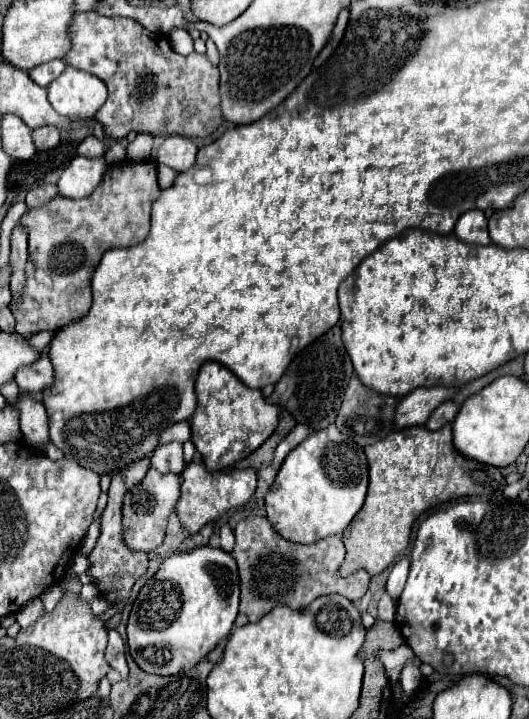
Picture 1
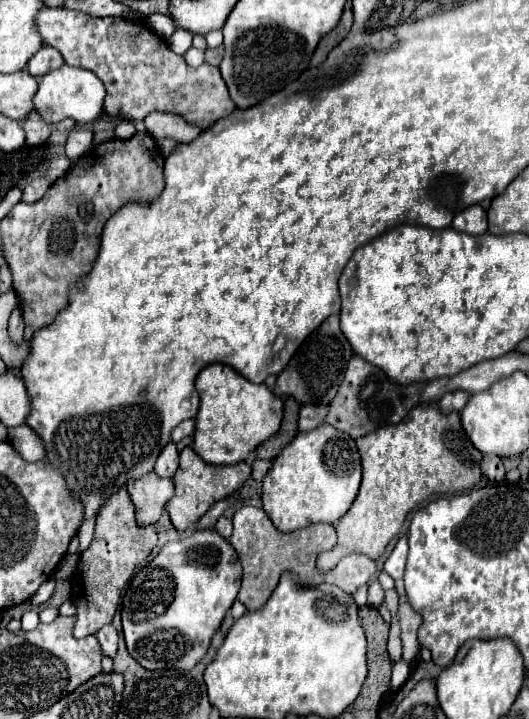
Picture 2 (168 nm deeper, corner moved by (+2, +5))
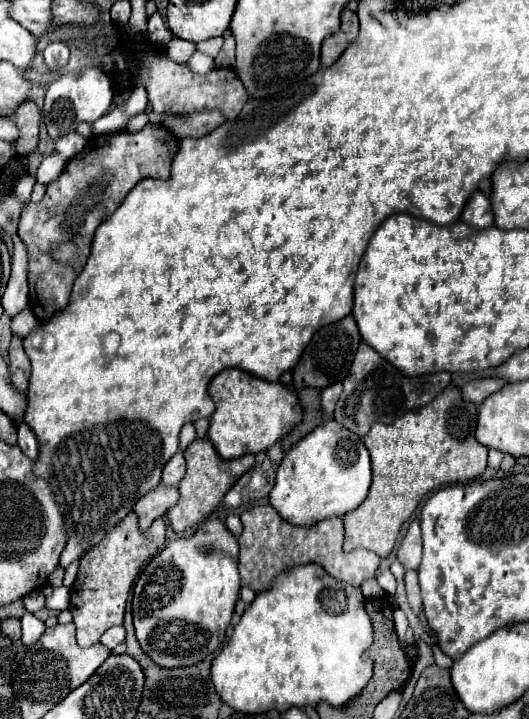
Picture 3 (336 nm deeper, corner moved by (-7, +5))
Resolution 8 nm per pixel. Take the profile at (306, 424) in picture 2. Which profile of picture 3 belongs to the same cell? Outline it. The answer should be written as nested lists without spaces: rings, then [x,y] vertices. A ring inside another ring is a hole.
[[[332,384],[332,388],[324,388],[322,390],[322,410],[324,410],[326,418],[332,416],[340,392],[342,392],[342,384]]]

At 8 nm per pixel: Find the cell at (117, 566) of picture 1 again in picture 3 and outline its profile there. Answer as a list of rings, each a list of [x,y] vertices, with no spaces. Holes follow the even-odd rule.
[[[130,512],[116,528],[108,532],[108,538],[100,546],[82,556],[76,582],[70,590],[70,612],[80,648],[96,644],[110,626],[122,624],[130,588],[144,564],[148,564],[164,548],[164,540],[166,524],[162,518],[158,518],[158,524],[154,524],[154,532],[140,532],[138,518],[134,512]]]

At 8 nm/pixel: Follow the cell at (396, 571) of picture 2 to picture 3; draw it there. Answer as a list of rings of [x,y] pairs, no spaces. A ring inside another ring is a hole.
[[[412,520],[410,528],[400,544],[398,550],[398,560],[404,564],[404,568],[412,568],[416,570],[420,566],[420,558],[422,558],[422,536],[420,536],[420,522]]]

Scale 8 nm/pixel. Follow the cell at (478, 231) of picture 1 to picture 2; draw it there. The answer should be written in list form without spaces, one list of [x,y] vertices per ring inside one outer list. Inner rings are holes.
[[[473,204],[471,208],[465,208],[463,212],[459,212],[459,216],[455,216],[453,228],[459,232],[471,234],[471,236],[485,234],[487,232],[487,214],[479,204]]]

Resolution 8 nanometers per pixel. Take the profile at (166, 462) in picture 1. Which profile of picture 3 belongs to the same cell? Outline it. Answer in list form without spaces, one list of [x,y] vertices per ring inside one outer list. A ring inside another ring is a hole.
[[[178,450],[170,462],[164,466],[162,470],[162,484],[164,486],[178,486],[178,482],[184,478],[184,472],[186,472],[186,460],[182,456],[182,450]]]

